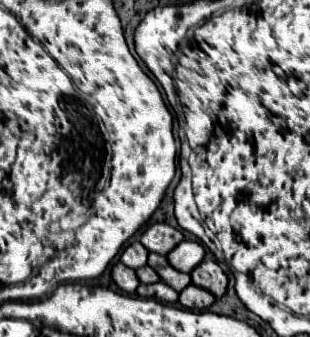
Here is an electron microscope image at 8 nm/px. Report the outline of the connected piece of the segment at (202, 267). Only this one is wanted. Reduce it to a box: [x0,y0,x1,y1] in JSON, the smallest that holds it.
[189,257,227,297]

